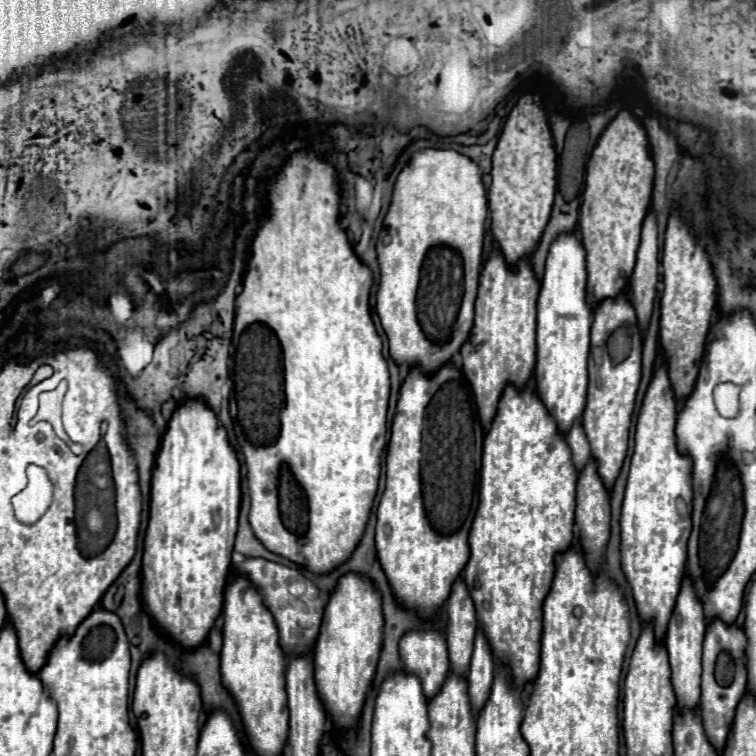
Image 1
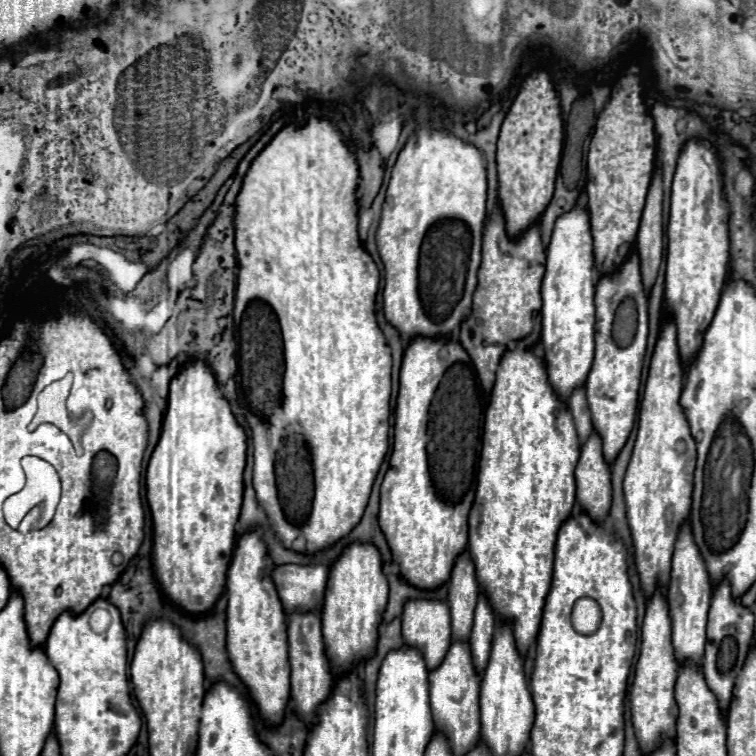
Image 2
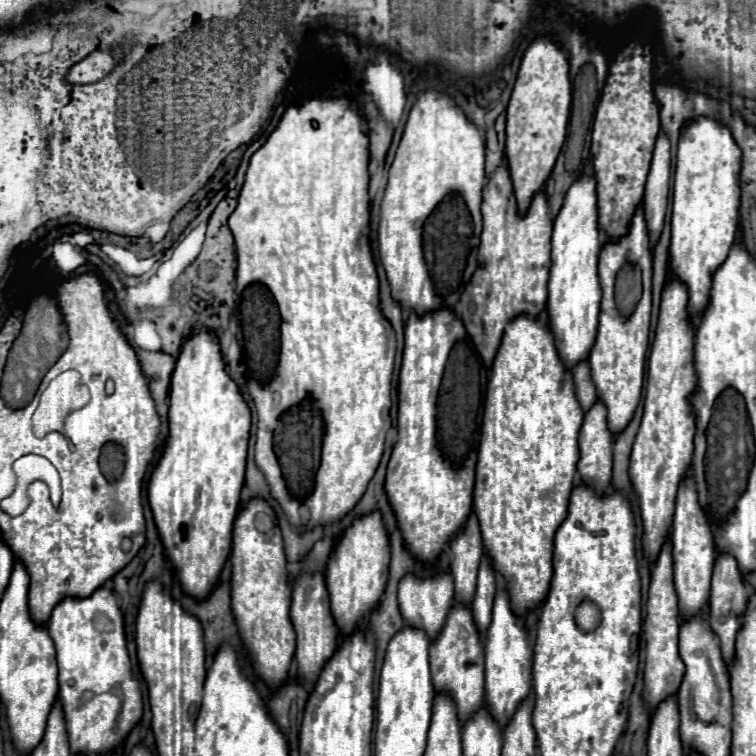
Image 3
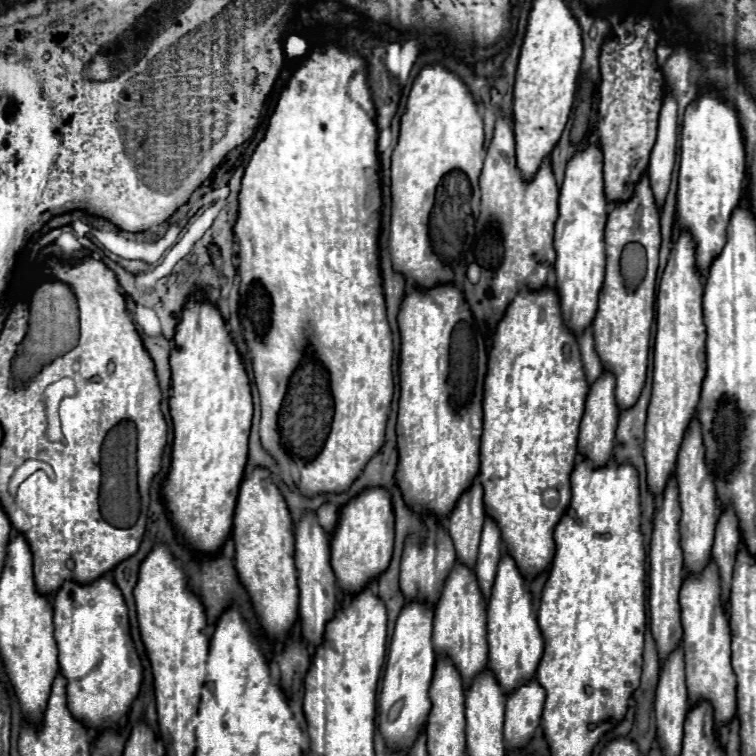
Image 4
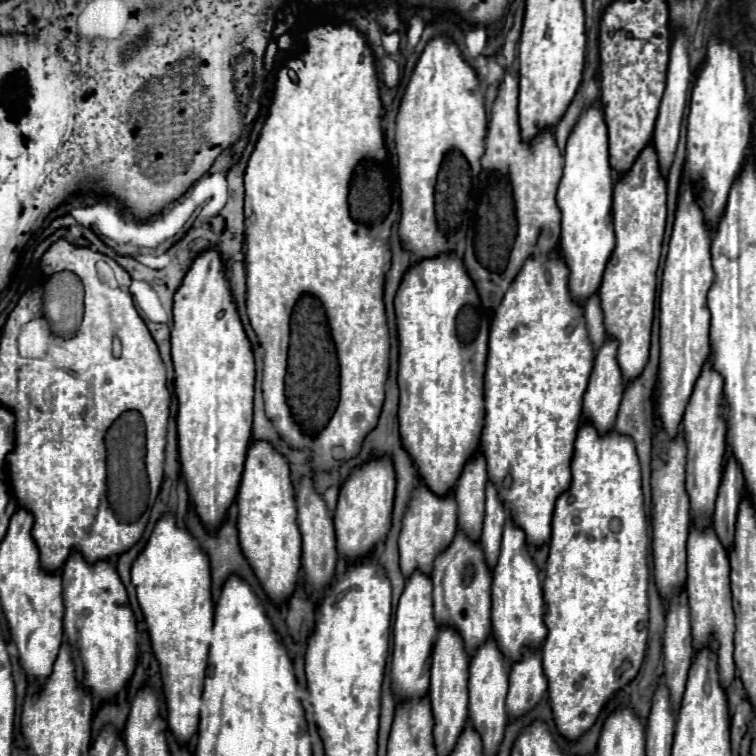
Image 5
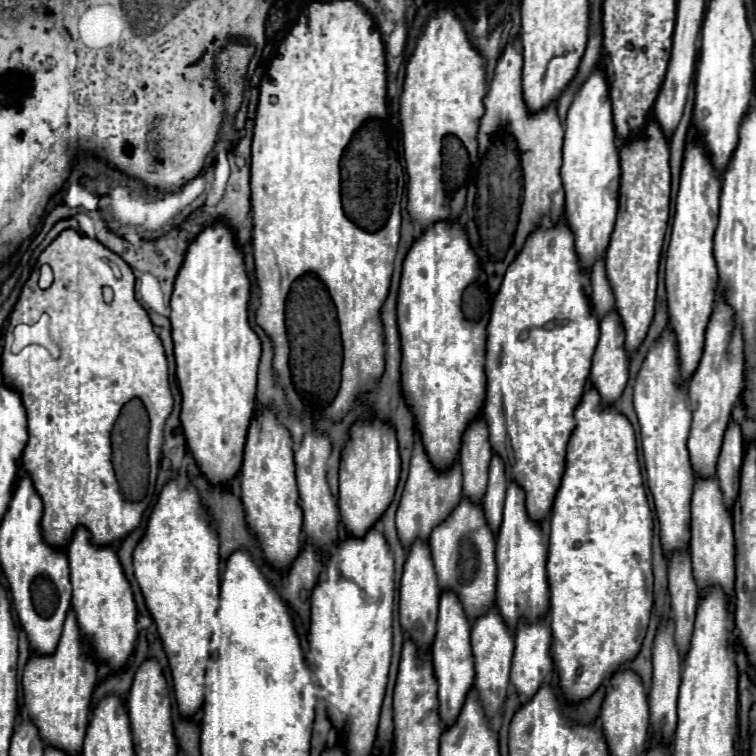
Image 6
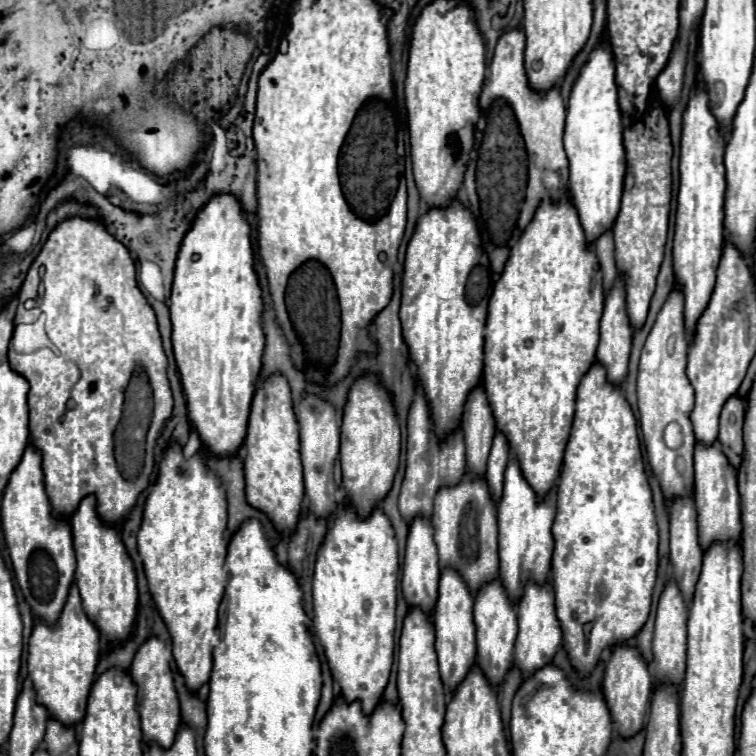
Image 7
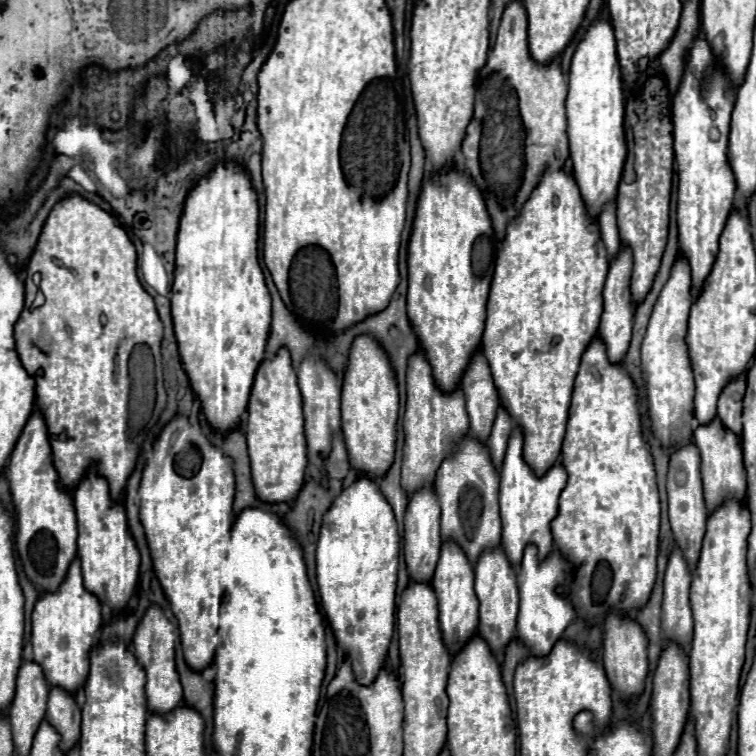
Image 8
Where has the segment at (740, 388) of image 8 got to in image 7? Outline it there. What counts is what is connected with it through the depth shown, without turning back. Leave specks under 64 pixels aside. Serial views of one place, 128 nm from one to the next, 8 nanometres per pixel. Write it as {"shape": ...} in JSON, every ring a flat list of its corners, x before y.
{"shape":[[732,396,720,414,720,434,718,442,722,444,722,452,728,458,728,464,738,470,742,462,742,424,744,424,744,400]]}

